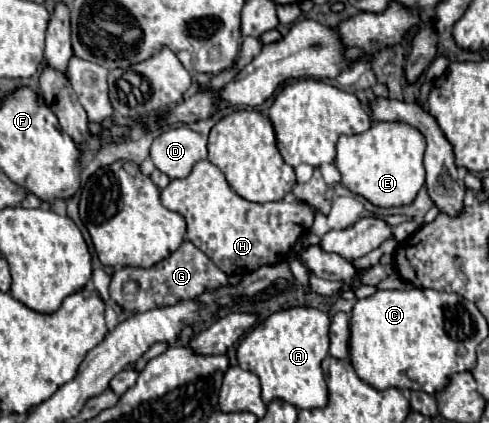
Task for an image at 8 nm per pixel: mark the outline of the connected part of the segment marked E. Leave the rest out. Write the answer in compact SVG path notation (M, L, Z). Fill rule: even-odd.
M375 123L365 133L341 135L337 141L335 167L341 173L341 183L355 195L365 197L377 207L409 205L425 185L423 167L425 139L407 123Z

